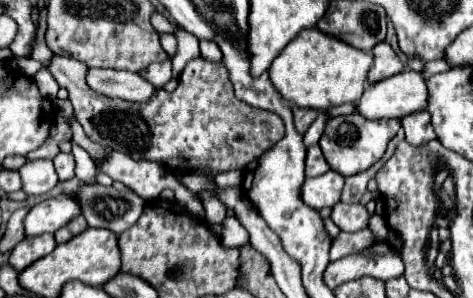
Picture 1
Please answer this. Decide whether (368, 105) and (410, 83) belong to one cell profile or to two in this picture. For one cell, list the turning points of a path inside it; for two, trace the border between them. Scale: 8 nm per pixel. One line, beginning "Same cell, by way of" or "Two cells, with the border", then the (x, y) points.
Same cell, by way of (389, 91)

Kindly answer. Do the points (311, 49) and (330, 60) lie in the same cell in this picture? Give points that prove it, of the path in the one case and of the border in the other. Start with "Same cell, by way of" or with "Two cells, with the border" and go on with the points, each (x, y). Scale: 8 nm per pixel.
Same cell, by way of (320, 55)

